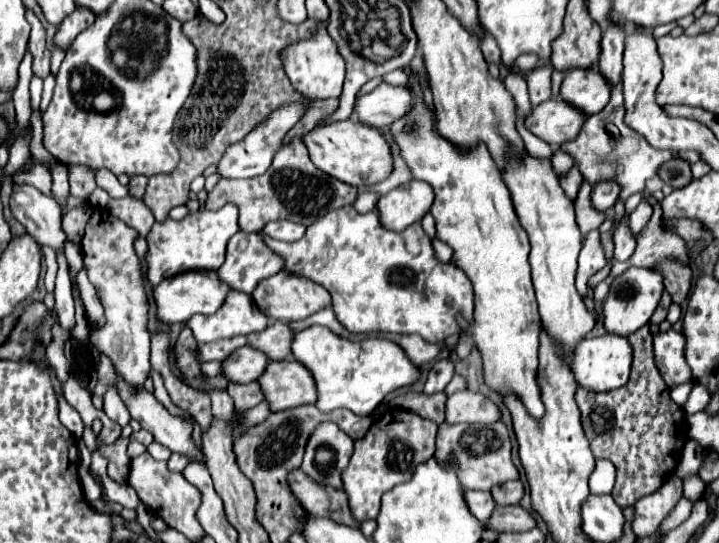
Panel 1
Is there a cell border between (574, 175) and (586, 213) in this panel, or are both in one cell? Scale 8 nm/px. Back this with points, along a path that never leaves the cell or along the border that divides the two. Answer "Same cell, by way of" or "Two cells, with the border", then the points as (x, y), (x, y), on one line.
Two cells, with the border (574, 202), (577, 198), (577, 195), (579, 194), (579, 191), (581, 190), (584, 180)

